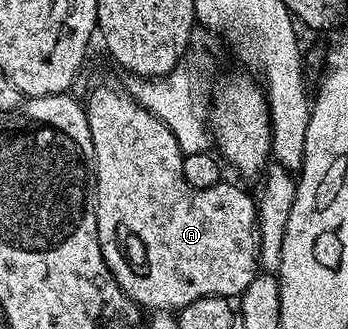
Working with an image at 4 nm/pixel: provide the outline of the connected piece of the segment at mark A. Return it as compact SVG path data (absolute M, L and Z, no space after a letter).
M100 83L86 98L88 124L90 125L90 141L94 141L94 161L96 162L96 224L98 225L98 245L102 249L102 257L110 269L110 273L118 281L118 285L129 297L135 301L136 306L147 309L149 312L179 312L180 308L190 305L190 301L198 301L198 297L207 295L222 295L225 297L238 297L254 281L258 274L258 203L240 187L232 183L221 181L215 183L210 189L194 189L184 179L182 165L183 153L180 151L178 141L170 129L154 113L147 111L142 104L129 95L123 86L115 87L112 83Z

